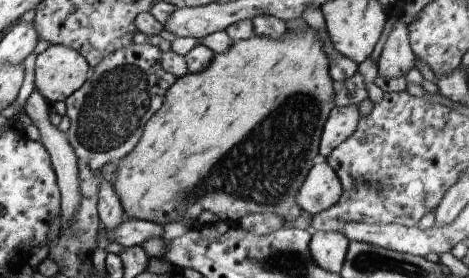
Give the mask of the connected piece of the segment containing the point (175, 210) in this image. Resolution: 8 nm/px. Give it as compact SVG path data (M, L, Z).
M292 25L288 28L287 33L279 40L257 36L255 33L252 37L244 41L237 41L231 49L224 54L215 54L213 62L202 73L186 74L179 77L165 93L162 107L154 113L146 122L145 129L134 146L116 165L116 177L111 182L114 191L118 194L125 219L134 218L137 220L148 220L160 224L161 226L168 223L184 220L194 223L197 222L202 212L209 211L216 214L220 221L236 221L248 214L274 214L280 216L288 228L307 228L311 229L312 214L305 214L303 209L298 205L297 195L305 182L306 176L315 163L312 159L319 153L318 141L323 134L323 127L328 119L329 113L334 105L334 87L333 79L329 72L329 59L322 49L322 42L318 33L310 26L302 32L298 32Z

